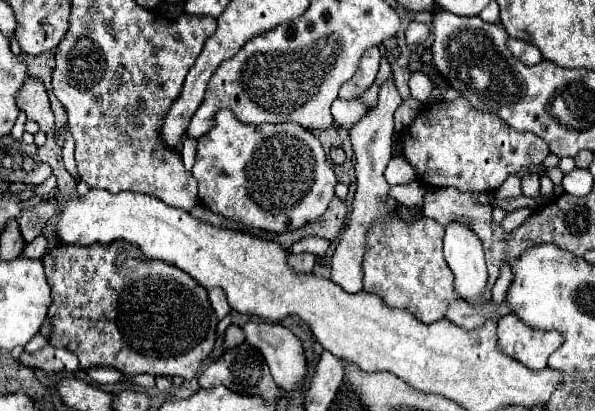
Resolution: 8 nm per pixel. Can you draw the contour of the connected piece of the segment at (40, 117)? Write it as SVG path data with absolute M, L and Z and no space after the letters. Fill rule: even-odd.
M29 77L25 81L23 89L17 93L17 105L27 115L27 119L39 123L43 133L49 133L53 129L53 111L49 107L45 85L39 79Z

